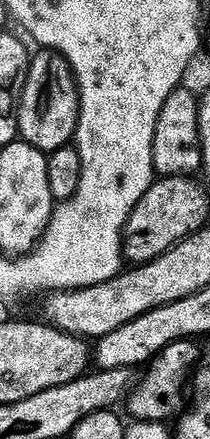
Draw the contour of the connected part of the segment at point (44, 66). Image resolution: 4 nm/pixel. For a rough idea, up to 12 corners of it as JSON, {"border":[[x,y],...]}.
{"border":[[39,51],[17,106],[19,137],[50,155],[72,144],[79,87]]}

